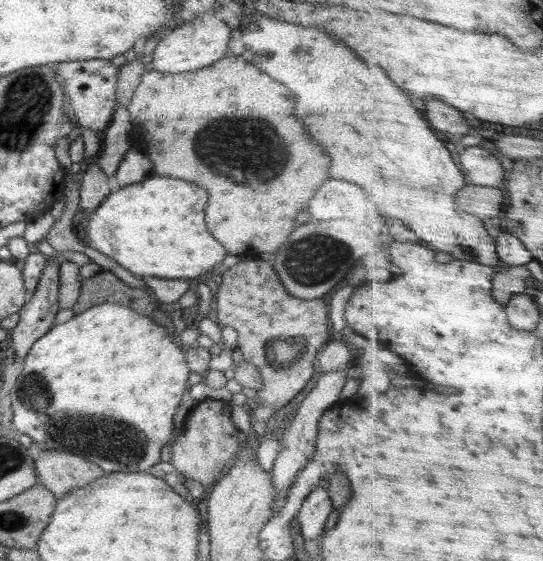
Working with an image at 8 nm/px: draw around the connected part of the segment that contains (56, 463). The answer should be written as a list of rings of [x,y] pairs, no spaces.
[[[56,450],[40,452],[39,458],[35,461],[35,470],[39,484],[50,490],[57,499],[105,474],[92,461]]]

